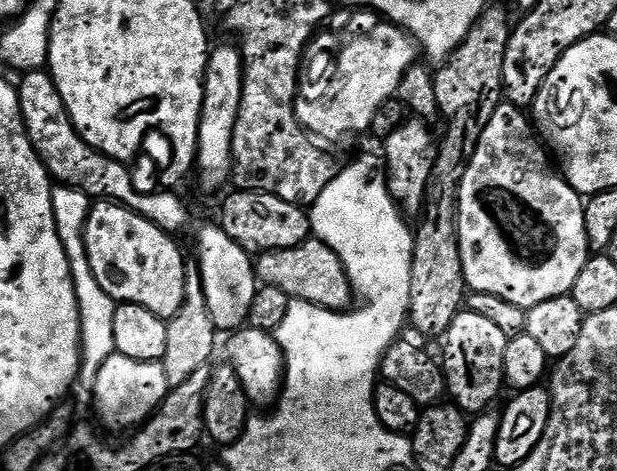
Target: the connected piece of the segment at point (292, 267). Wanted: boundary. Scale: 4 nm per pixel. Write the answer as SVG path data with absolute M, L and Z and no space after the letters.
M314 236L293 248L270 250L258 255L255 272L262 285L281 288L281 292L288 294L291 299L298 299L309 306L346 311L353 302L351 281L337 252Z

